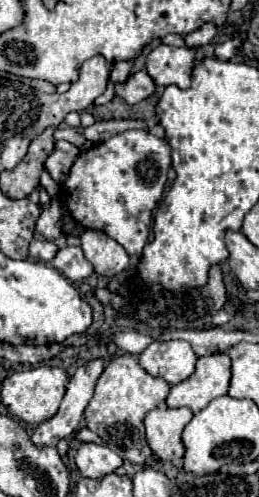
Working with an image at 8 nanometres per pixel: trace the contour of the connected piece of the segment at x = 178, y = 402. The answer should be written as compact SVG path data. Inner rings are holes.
M211 354L197 360L195 372L171 386L169 396L165 404L169 408L181 408L187 406L193 412L203 410L213 398L223 396L229 388L231 380L231 360L227 360L227 354Z

